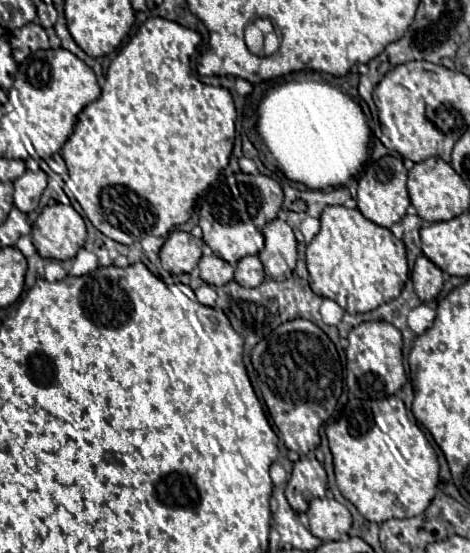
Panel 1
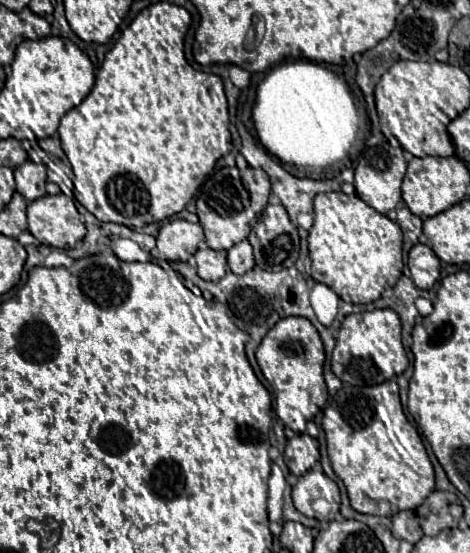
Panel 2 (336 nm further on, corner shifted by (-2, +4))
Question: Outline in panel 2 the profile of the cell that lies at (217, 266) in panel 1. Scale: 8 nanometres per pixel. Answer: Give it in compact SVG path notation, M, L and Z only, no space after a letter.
M203 246L195 252L195 260L197 260L197 274L203 280L219 280L225 276L225 268L227 268L227 252L225 250L217 252L217 250Z

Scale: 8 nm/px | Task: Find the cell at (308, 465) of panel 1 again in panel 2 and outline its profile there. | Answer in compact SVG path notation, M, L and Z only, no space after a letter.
M309 434L295 436L285 446L285 464L295 476L303 476L303 472L309 472L319 462L319 448L317 440Z

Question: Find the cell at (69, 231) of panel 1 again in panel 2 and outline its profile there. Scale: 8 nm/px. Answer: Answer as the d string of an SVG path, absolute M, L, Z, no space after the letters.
M65 194L43 196L29 202L27 206L29 232L45 246L51 248L75 248L85 236L85 224L73 204Z

